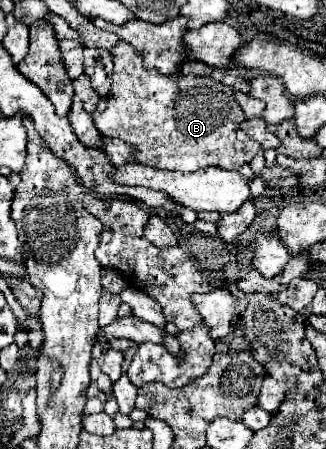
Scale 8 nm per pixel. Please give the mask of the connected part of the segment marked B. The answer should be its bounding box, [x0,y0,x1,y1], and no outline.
[94,40,264,170]

